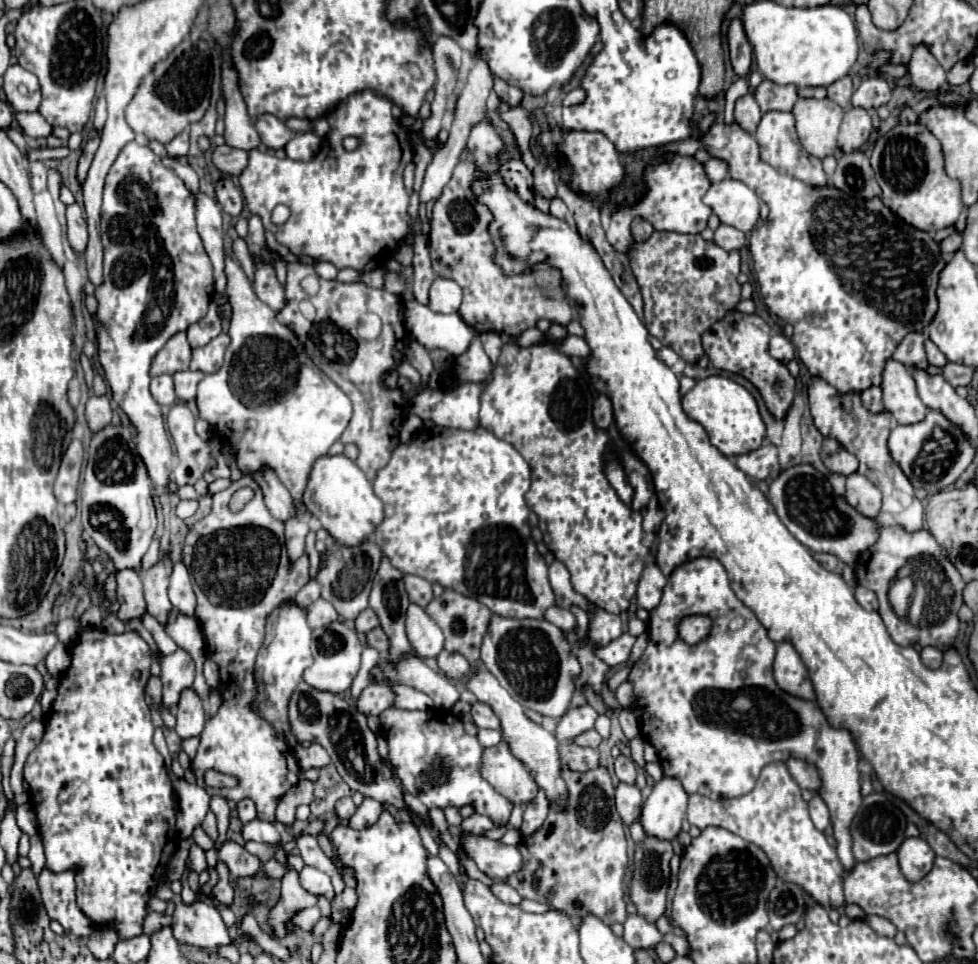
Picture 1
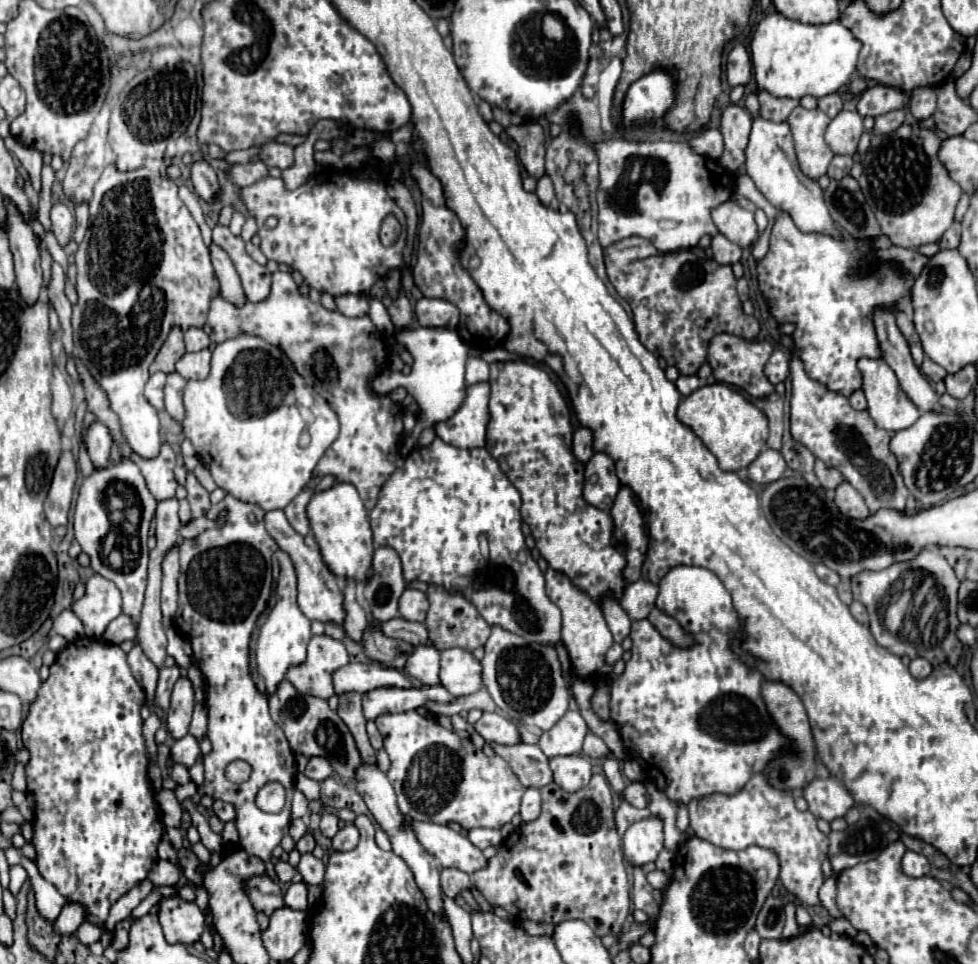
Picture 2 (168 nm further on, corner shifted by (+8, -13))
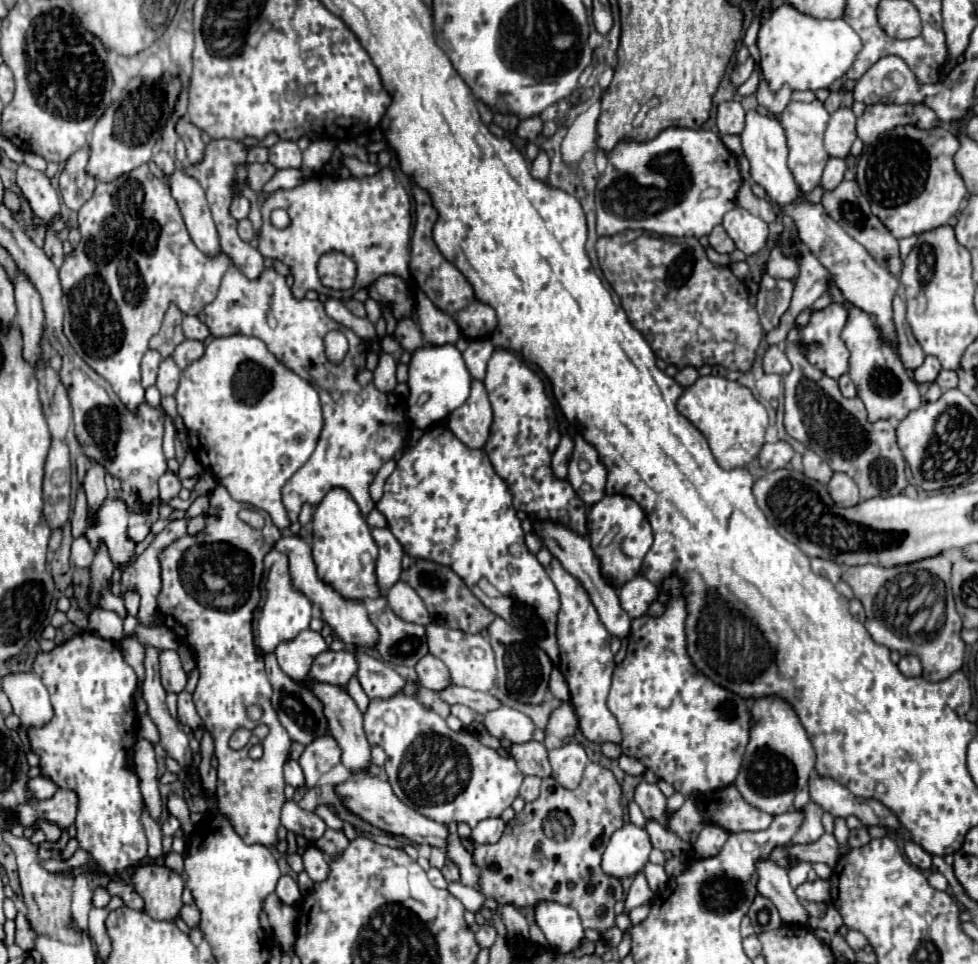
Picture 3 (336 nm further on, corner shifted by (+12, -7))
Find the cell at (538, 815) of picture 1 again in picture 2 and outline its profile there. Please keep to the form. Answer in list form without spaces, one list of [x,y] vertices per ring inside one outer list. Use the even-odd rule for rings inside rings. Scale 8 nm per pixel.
[[[526,789],[524,797],[522,797],[522,807],[520,807],[520,817],[522,823],[530,823],[540,815],[540,791],[538,789]]]

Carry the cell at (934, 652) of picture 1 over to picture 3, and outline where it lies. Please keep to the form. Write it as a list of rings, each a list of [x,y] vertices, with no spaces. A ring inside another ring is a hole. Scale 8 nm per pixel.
[[[914,655],[902,657],[898,663],[898,669],[904,677],[920,677],[922,675],[922,665],[920,665],[918,657],[914,657]]]

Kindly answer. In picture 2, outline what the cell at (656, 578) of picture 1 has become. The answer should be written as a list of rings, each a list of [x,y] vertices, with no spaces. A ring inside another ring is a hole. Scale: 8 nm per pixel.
[[[638,579],[638,581],[626,585],[624,595],[620,599],[620,605],[624,607],[624,611],[628,613],[628,617],[632,621],[646,619],[648,613],[654,607],[656,595],[658,595],[658,587],[654,583],[644,581],[644,579]]]

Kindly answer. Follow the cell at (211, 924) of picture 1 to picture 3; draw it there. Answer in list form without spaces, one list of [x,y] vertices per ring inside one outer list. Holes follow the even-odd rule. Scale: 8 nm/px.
[[[148,863],[134,867],[130,877],[134,891],[144,899],[144,911],[152,919],[174,921],[180,913],[184,879],[162,863]]]

